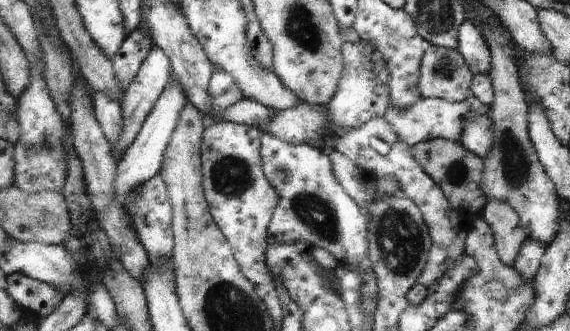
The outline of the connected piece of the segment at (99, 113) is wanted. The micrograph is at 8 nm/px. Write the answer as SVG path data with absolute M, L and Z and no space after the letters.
M99 91L91 92L94 100L95 118L99 120L100 127L103 128L104 135L114 143L116 139L120 139L122 131L124 131L123 109L120 104L111 96Z

